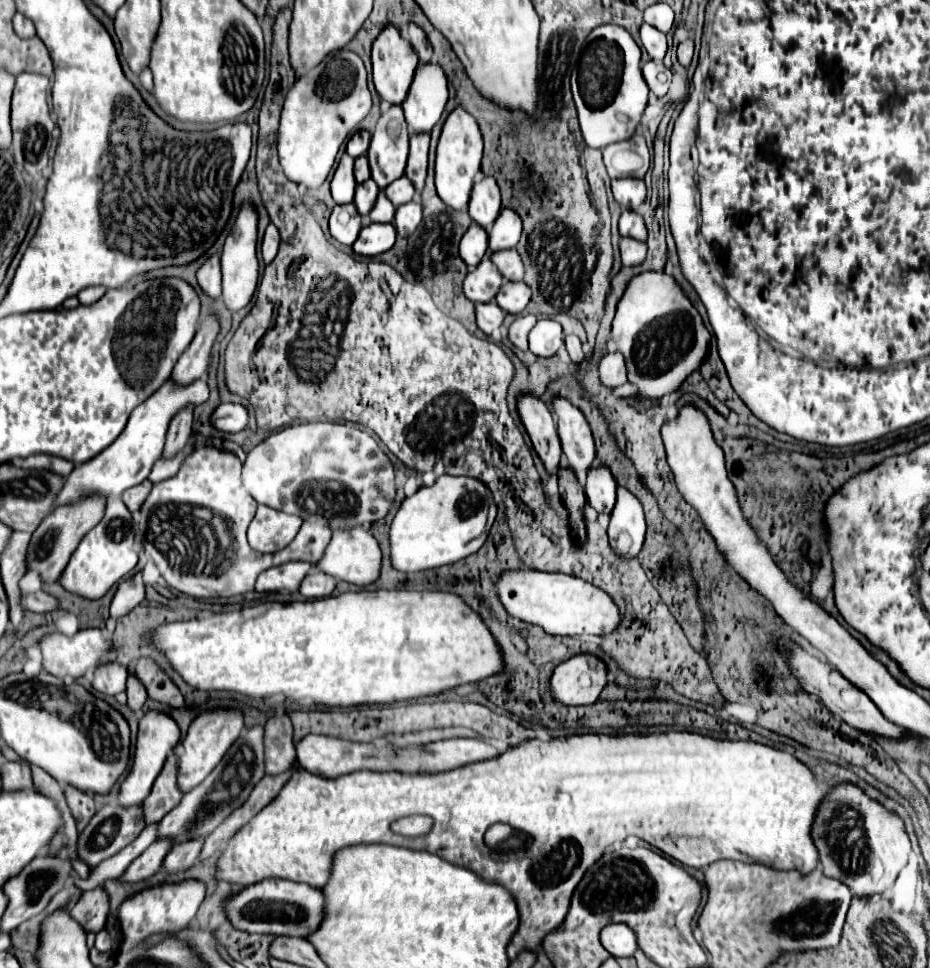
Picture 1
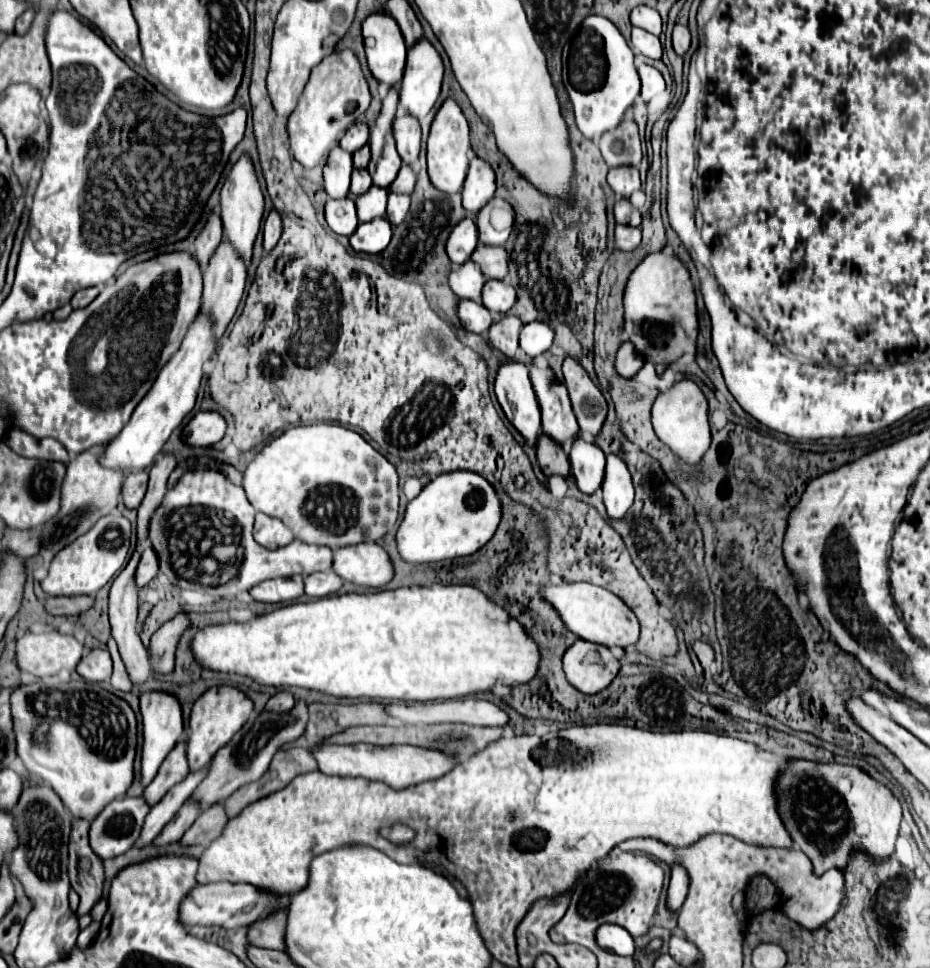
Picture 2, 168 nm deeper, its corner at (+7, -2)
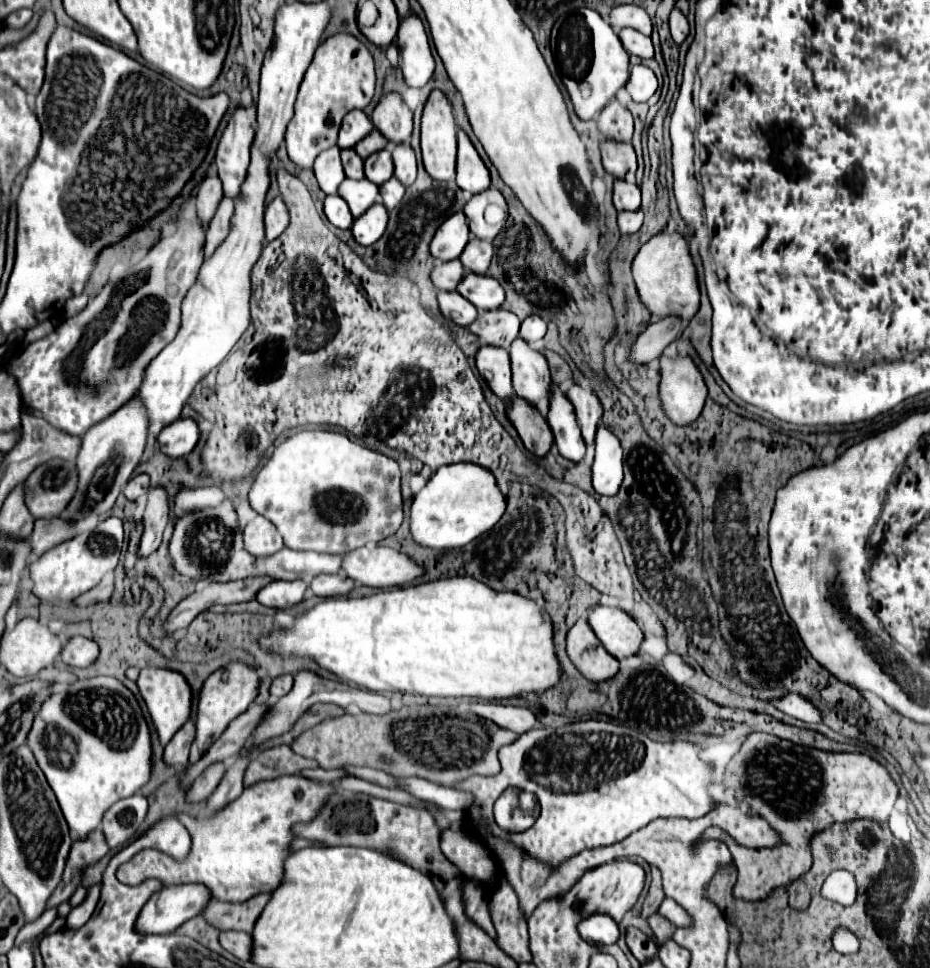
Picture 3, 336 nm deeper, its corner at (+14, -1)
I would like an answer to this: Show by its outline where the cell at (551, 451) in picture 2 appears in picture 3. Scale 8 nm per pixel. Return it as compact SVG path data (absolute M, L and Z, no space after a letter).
M515 395L515 399L511 401L511 405L507 409L507 417L513 423L513 427L517 429L525 447L533 455L543 457L549 453L549 447L553 443L553 433L549 429L547 419L541 417L541 413L537 413L537 409L533 409L533 405L525 405L525 401L521 401Z

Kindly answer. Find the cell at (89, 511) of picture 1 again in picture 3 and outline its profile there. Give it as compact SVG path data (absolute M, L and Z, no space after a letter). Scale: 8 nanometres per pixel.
M139 395L129 401L129 405L123 405L123 409L117 409L113 417L105 417L101 425L93 425L83 435L81 451L77 455L77 469L79 469L79 489L67 509L61 513L61 517L69 521L81 521L91 513L107 513L113 505L121 489L127 485L133 469L137 467L145 441L147 441L147 429L149 429L149 417L145 415L145 405L141 405Z

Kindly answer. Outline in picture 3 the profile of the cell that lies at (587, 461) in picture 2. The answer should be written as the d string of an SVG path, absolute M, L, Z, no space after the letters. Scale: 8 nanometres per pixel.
M553 387L553 401L549 403L547 421L555 435L555 445L559 447L559 453L579 463L585 455L585 441L581 437L581 431L575 419L575 409L559 387Z

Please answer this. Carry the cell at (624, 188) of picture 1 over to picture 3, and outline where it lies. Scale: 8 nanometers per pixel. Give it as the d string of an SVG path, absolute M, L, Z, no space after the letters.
M601 139L601 155L603 155L603 167L607 173L611 173L617 179L635 179L637 171L637 159L633 145L617 145L617 141L605 141Z

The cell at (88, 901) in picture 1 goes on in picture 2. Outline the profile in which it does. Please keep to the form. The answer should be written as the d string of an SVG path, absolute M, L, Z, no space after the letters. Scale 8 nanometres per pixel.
M74 820L68 840L68 876L72 888L80 894L78 916L90 914L94 904L100 900L104 886L102 860L96 858L88 844L88 828L90 824L86 820Z

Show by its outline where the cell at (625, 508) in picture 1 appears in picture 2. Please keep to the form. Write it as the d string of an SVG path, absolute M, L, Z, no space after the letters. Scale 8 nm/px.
M610 454L606 456L606 474L604 474L604 504L610 520L620 520L632 508L634 502L634 486L630 480L630 472L626 464Z

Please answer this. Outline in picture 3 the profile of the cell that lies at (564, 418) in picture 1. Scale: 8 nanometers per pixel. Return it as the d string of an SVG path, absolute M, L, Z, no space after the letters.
M517 337L509 347L509 357L515 395L527 399L543 415L547 415L551 399L551 375L545 357L539 351L533 351L521 337Z

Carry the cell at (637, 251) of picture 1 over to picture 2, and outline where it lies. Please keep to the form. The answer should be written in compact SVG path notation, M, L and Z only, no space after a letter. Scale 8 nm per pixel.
M616 226L616 246L618 250L624 250L624 252L630 252L630 250L636 250L636 246L640 246L640 228L630 228L630 226Z

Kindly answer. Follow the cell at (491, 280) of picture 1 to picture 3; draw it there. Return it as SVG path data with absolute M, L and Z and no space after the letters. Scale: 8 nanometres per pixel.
M459 259L457 261L447 261L447 263L439 263L439 265L433 267L431 281L441 291L455 291L459 281L463 279L463 273L465 273L465 269L463 269Z

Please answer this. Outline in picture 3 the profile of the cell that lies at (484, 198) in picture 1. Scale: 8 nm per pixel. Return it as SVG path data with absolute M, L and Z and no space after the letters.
M463 129L457 131L457 185L473 195L489 189L489 169Z

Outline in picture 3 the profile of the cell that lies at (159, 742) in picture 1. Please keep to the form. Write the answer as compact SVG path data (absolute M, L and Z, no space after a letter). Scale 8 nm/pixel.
M145 667L141 669L141 675L137 679L139 691L149 707L151 719L155 723L157 735L161 739L163 745L169 743L169 739L175 735L175 731L179 731L179 727L189 719L191 715L191 687L187 683L187 679L179 673L179 671L171 671L171 669L159 669L159 667Z

